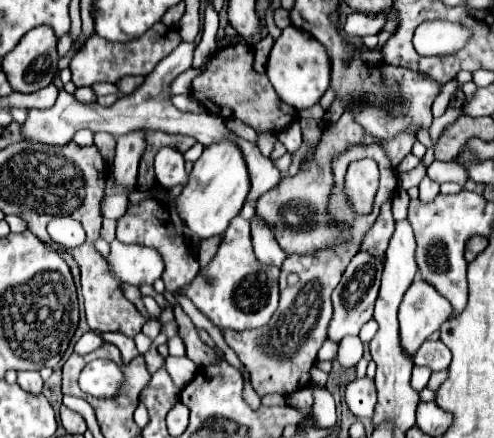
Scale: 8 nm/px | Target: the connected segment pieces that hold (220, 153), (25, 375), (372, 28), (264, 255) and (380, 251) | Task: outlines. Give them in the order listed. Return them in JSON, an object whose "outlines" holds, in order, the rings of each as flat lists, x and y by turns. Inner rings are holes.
{"outlines":[[[225,135,221,141,205,147,203,155,195,161,193,171,189,175,189,183,183,187,177,197,179,217,185,221,187,229,199,237,207,239,217,233,225,233,229,221,239,215,245,197,249,193,249,171,243,159,243,153,231,135]],[[19,371,17,383,19,383,21,389,25,389,31,395,39,395,41,389,43,389,43,379,37,371]],[[351,13,345,21,345,37,355,39,355,37,365,37,365,35,375,35,381,31,381,27,387,21,387,13,381,13,377,17,367,17,365,13]],[[255,217,251,219,251,237,253,237,255,255,257,255,257,259,261,263,269,263,269,265,277,265,279,267,285,261,285,253,277,245,271,229,265,227,265,223,261,223]],[[385,203,375,225,365,235,365,239,361,243,361,251,369,251,371,255,385,259,385,249,387,249,389,239,393,235,393,227,395,227,395,221,393,221,393,215,391,215,391,203]]]}

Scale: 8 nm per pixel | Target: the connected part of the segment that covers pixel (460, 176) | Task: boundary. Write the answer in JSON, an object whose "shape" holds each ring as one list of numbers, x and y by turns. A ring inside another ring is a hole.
{"shape":[[433,161,431,169,427,169,427,175,431,181,435,183,445,183,445,181,457,181,457,183,465,183,467,181,467,173,461,165,457,165,457,161,445,163,445,161]]}

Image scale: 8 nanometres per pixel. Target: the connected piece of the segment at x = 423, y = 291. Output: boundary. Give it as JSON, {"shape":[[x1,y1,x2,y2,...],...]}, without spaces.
{"shape":[[417,275,399,305,401,347,413,355,421,343,449,319,449,313,451,303]]}

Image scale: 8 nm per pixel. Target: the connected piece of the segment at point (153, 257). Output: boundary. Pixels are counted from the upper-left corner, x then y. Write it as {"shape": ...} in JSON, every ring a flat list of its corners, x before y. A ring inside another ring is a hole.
{"shape":[[117,239,110,243,109,271,129,285,153,285,163,273,161,255,151,247,123,245]]}

